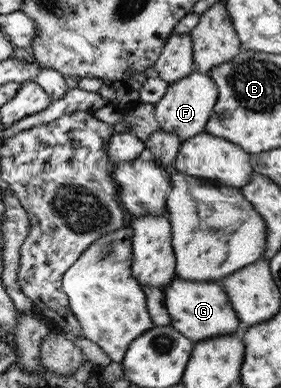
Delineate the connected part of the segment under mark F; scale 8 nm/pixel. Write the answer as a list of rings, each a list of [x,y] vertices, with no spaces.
[[[193,71],[187,77],[174,81],[165,95],[154,104],[154,112],[162,130],[178,135],[182,141],[207,131],[209,116],[219,99],[218,85],[210,75]]]

